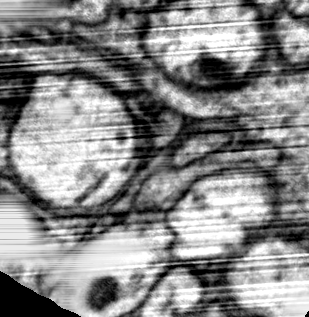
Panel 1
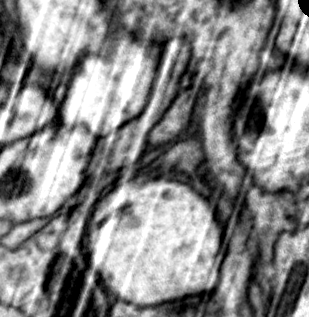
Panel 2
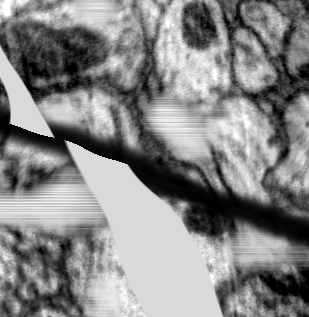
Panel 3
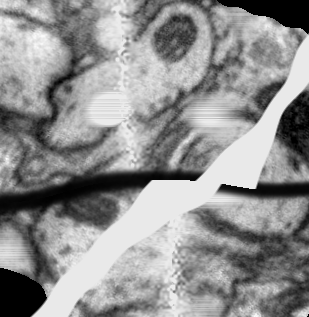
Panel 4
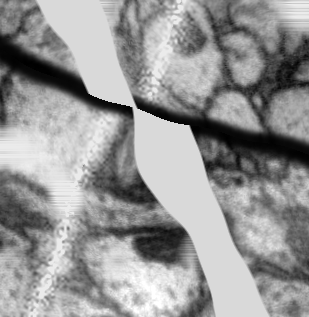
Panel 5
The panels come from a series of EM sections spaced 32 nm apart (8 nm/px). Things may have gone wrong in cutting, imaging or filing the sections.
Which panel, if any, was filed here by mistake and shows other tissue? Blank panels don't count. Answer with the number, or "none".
none

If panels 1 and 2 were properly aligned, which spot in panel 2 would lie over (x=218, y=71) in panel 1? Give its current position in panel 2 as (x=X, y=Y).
(x=253, y=112)

